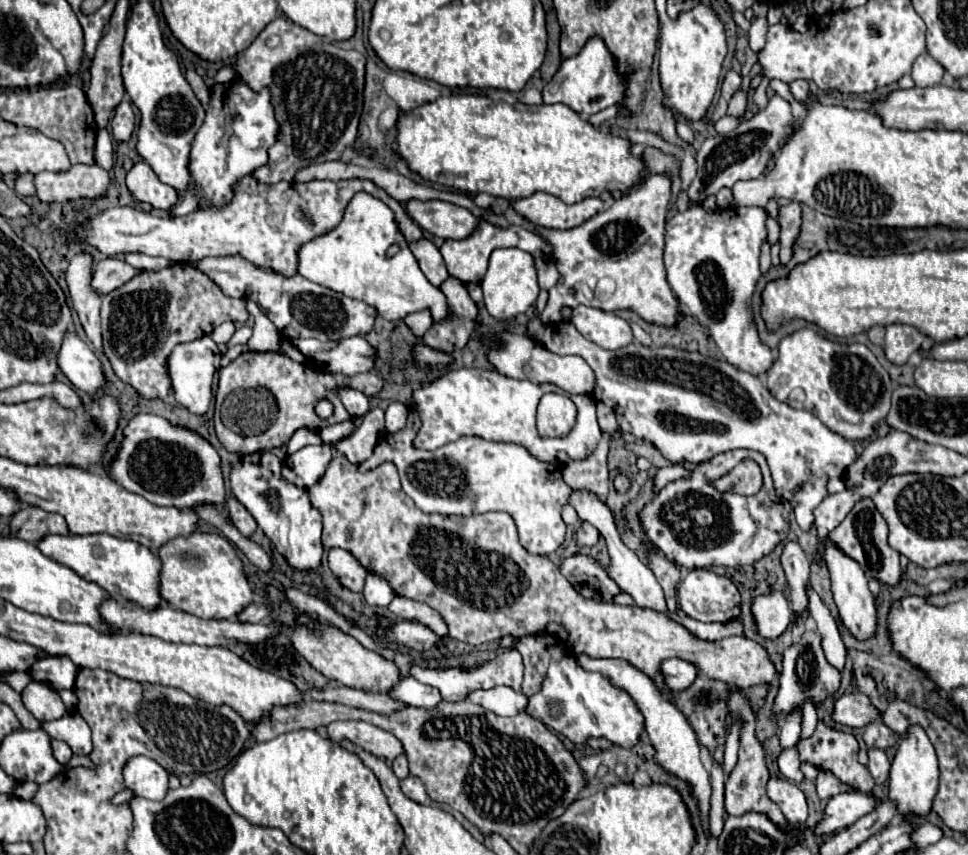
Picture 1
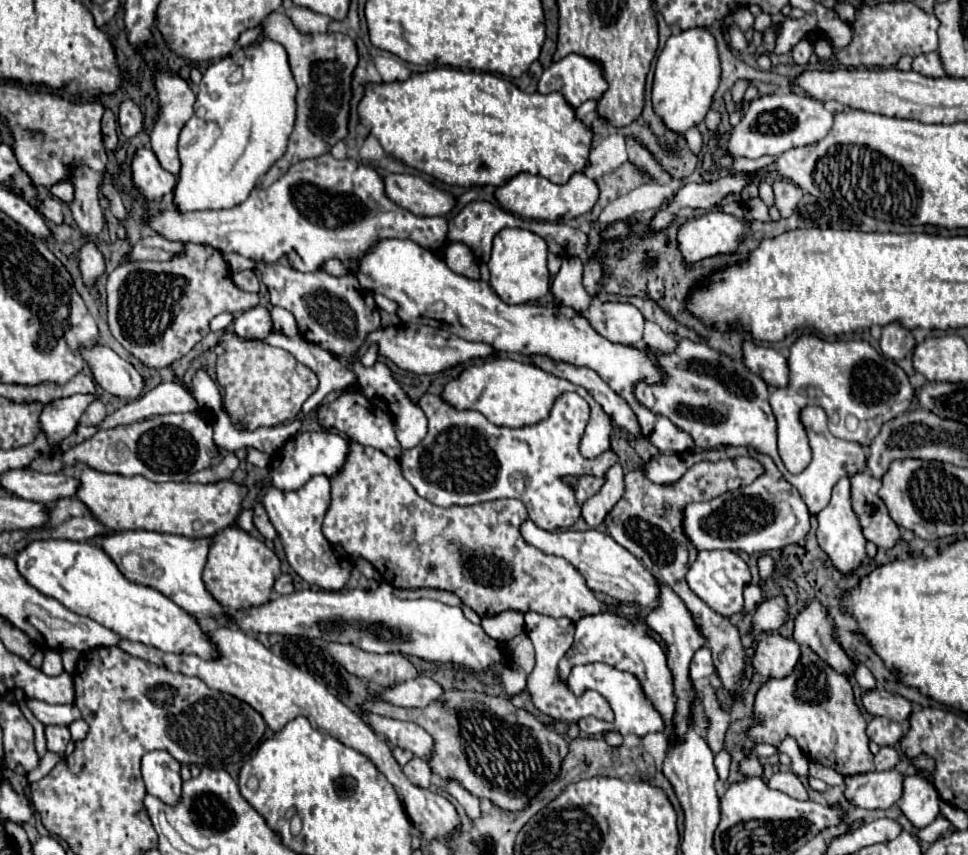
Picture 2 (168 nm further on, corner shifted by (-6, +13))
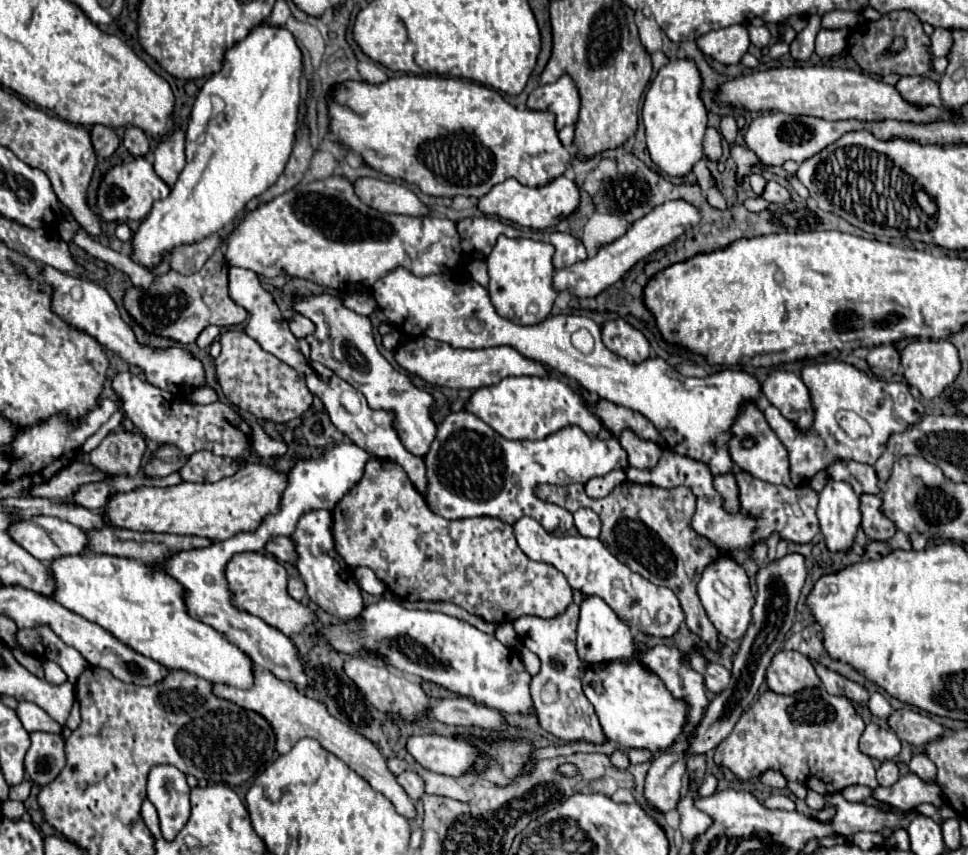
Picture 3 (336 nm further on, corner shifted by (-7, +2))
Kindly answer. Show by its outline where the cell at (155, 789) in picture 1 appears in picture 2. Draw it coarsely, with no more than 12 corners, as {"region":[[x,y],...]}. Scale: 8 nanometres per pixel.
{"region":[[165,750],[147,752],[147,792],[167,804],[181,796],[179,762]]}

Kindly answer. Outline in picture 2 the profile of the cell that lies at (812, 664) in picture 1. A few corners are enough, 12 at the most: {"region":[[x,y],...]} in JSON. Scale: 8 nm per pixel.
{"region":[[809,646],[749,730],[843,776],[875,770],[847,676]]}

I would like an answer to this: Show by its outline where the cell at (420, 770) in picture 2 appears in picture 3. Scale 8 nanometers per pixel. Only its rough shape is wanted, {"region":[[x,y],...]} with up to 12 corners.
{"region":[[406,769],[396,777],[412,801],[424,795],[424,781],[416,771]]}

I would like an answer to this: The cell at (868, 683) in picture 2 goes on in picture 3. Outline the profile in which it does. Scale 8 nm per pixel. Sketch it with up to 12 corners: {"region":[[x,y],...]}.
{"region":[[874,693],[868,701],[872,715],[888,719],[892,713],[888,703],[880,693]]}

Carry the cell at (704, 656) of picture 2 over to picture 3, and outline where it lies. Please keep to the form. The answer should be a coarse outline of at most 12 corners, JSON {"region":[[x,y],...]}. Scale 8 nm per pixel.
{"region":[[708,663],[704,681],[712,693],[722,693],[730,671]]}

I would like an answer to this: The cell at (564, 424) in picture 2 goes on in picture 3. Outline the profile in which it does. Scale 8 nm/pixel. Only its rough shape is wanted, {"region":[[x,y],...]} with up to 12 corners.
{"region":[[450,413],[424,461],[446,519],[574,525],[538,483],[628,469],[616,437],[570,425],[510,441]]}

